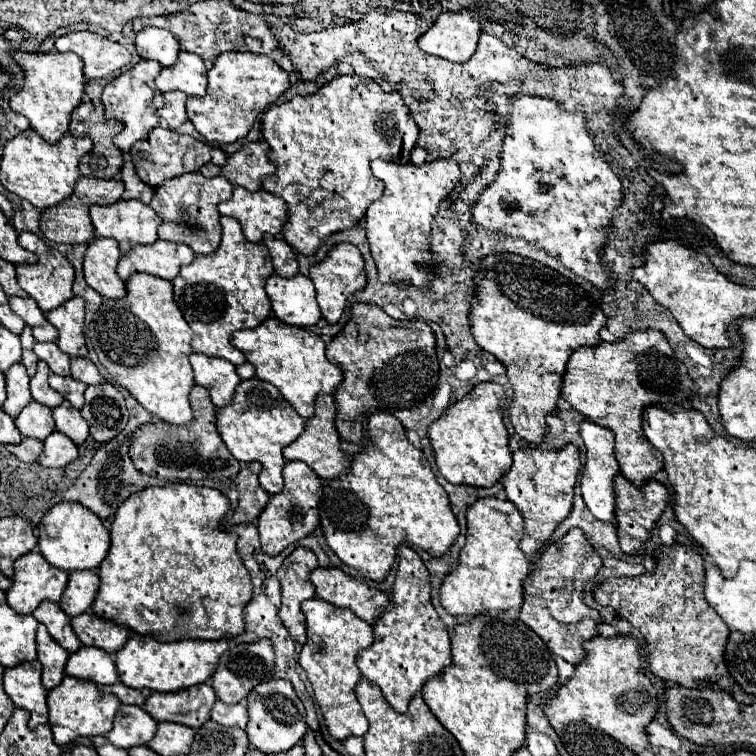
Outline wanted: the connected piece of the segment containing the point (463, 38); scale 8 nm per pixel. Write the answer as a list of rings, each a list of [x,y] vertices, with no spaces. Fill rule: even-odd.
[[[444,12],[432,28],[420,36],[418,46],[426,54],[440,56],[450,62],[466,62],[476,52],[480,32],[480,18],[476,12]]]

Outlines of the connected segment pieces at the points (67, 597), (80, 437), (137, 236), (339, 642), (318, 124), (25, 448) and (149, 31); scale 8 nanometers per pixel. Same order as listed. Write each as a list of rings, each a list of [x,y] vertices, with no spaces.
[[[84,570],[84,572],[72,572],[68,578],[68,586],[62,594],[60,608],[68,616],[78,616],[82,612],[88,612],[94,596],[98,592],[98,574]]]
[[[66,400],[52,410],[52,418],[56,422],[56,430],[62,432],[64,436],[68,436],[74,444],[84,444],[88,438],[88,424],[82,420],[80,410],[72,408],[72,404],[68,404]]]
[[[118,200],[108,206],[90,206],[90,218],[96,236],[114,238],[126,254],[136,244],[158,240],[156,230],[162,218],[140,200]]]
[[[320,598],[302,602],[302,612],[306,616],[306,644],[302,646],[298,662],[314,688],[314,696],[324,714],[328,732],[336,740],[344,740],[348,736],[364,736],[368,732],[368,720],[362,714],[354,694],[356,682],[360,680],[356,654],[374,642],[372,626],[360,620],[354,612],[328,604]]]
[[[346,74],[330,80],[316,94],[296,96],[286,104],[270,106],[262,116],[262,136],[270,146],[270,162],[276,166],[276,172],[262,180],[262,188],[288,204],[282,236],[294,250],[310,256],[326,236],[358,224],[366,208],[382,196],[384,184],[370,172],[372,158],[384,158],[396,164],[410,160],[410,152],[418,140],[418,126],[400,92],[384,92],[372,78]]]
[[[24,438],[18,446],[6,446],[12,454],[16,454],[18,460],[24,462],[36,462],[40,452],[42,452],[42,442],[34,440],[34,438]]]
[[[144,28],[136,34],[134,40],[136,52],[144,60],[156,60],[162,66],[172,66],[176,62],[176,56],[180,52],[178,40],[160,28]]]

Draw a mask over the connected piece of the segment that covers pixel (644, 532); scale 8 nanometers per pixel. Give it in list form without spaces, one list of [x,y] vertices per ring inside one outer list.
[[[622,474],[614,478],[614,492],[616,492],[616,532],[620,536],[620,548],[626,554],[636,554],[642,550],[644,542],[650,538],[650,530],[656,526],[658,518],[668,504],[668,490],[658,480],[646,480],[642,486],[634,486]]]

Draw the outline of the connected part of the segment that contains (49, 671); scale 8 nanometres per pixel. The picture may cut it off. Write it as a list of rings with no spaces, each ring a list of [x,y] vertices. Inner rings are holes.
[[[44,624],[38,626],[36,642],[38,642],[38,660],[42,662],[42,684],[46,690],[52,690],[62,682],[64,666],[70,654],[52,640]]]

